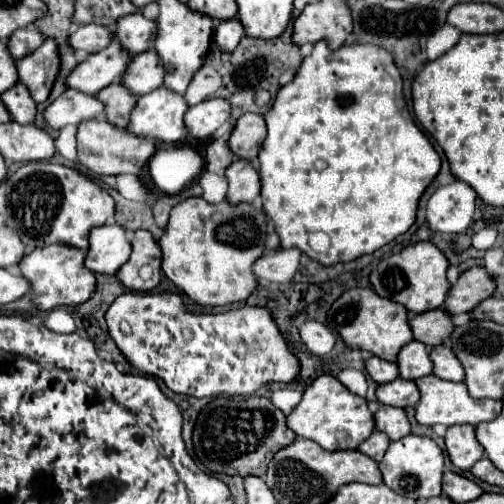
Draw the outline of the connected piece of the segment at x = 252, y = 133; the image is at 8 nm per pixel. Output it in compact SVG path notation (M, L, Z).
M244 113L230 137L230 149L242 157L252 161L254 157L258 157L258 149L264 143L266 137L266 123L264 117L258 113Z

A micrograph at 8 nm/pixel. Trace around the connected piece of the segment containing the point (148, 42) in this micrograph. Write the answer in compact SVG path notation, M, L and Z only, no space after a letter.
M132 13L116 23L114 37L132 53L144 53L152 47L152 37L156 35L156 23L146 19L142 13Z

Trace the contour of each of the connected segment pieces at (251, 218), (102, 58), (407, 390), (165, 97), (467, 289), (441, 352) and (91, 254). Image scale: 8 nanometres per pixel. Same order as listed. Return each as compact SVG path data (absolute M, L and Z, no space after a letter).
M190 197L172 209L170 223L160 239L162 271L202 307L244 301L258 287L252 265L264 253L266 235L268 215L262 209L254 209L252 203L232 205L222 201L212 205L202 197Z
M114 39L106 49L90 55L68 77L68 85L82 93L98 93L110 83L120 81L132 55Z
M398 377L390 383L378 385L376 399L382 405L390 405L390 407L416 407L420 393L416 389L416 383Z
M158 87L156 91L142 95L132 111L128 131L134 135L146 135L160 143L180 143L188 137L184 125L186 99L172 89Z
M472 267L464 271L454 285L450 285L448 297L444 301L444 311L450 315L468 313L486 297L496 291L492 277L482 267Z
M438 345L430 351L430 357L432 357L432 365L434 365L432 375L446 379L446 381L464 381L464 369L450 347Z
M106 223L102 227L92 229L90 233L86 267L94 273L112 275L128 261L130 253L132 245L128 241L126 229L118 223Z

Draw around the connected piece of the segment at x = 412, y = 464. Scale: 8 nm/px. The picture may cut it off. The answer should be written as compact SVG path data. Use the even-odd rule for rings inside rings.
M406 435L406 437L398 439L396 443L390 443L388 453L378 463L378 467L382 473L384 485L388 485L392 491L396 491L404 497L422 499L422 497L436 497L442 493L444 455L442 455L440 447L428 437Z

